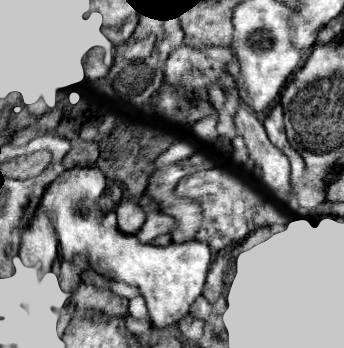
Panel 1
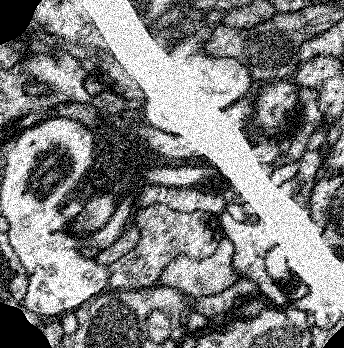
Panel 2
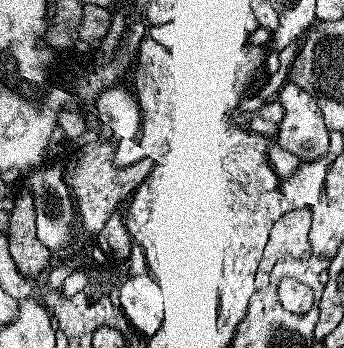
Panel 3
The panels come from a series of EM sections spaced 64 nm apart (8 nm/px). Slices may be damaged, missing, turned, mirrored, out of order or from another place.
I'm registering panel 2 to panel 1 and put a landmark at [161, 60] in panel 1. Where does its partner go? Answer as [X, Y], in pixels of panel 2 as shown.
[306, 55]

